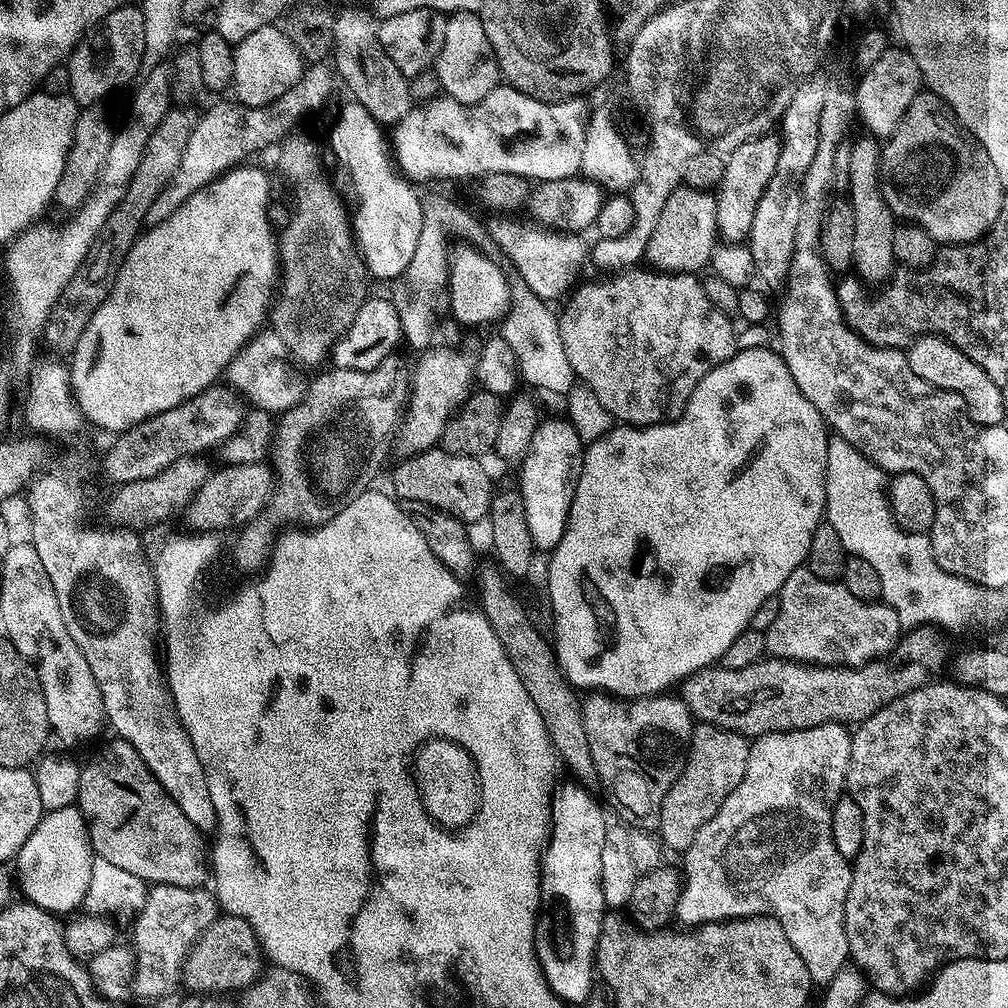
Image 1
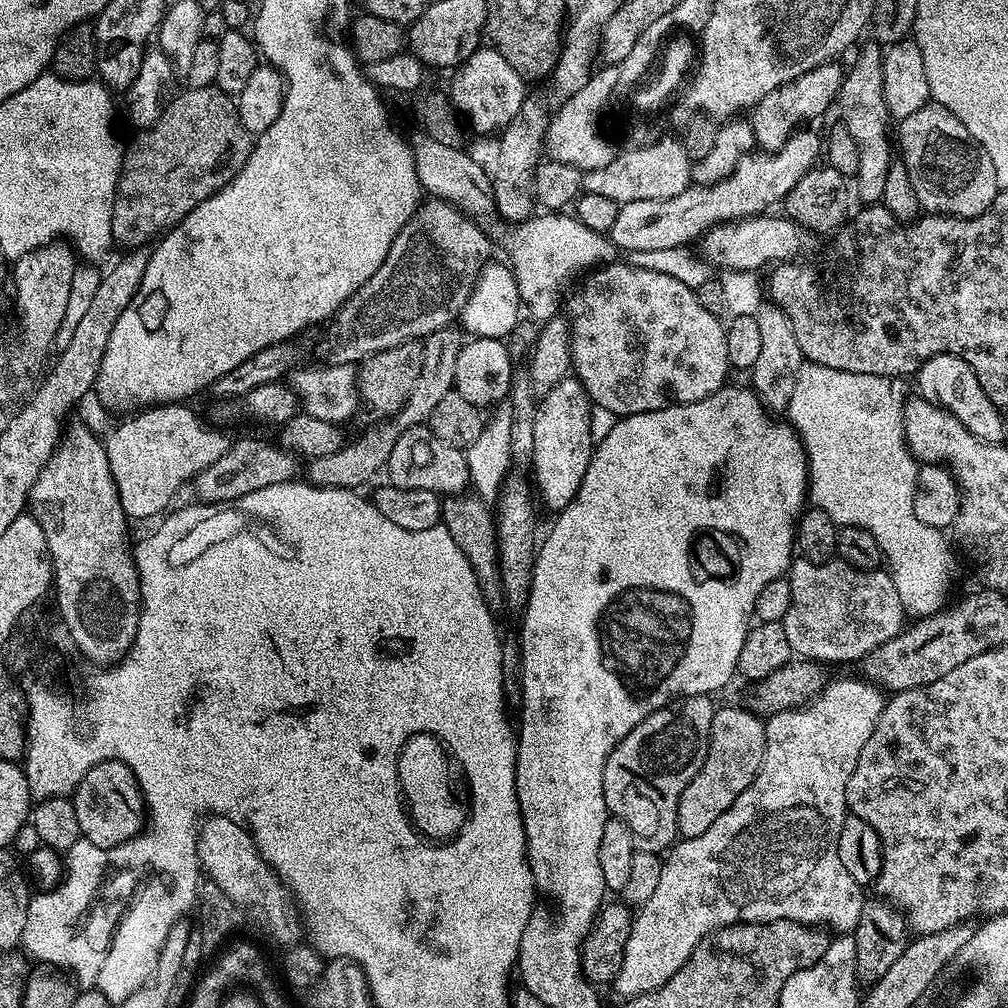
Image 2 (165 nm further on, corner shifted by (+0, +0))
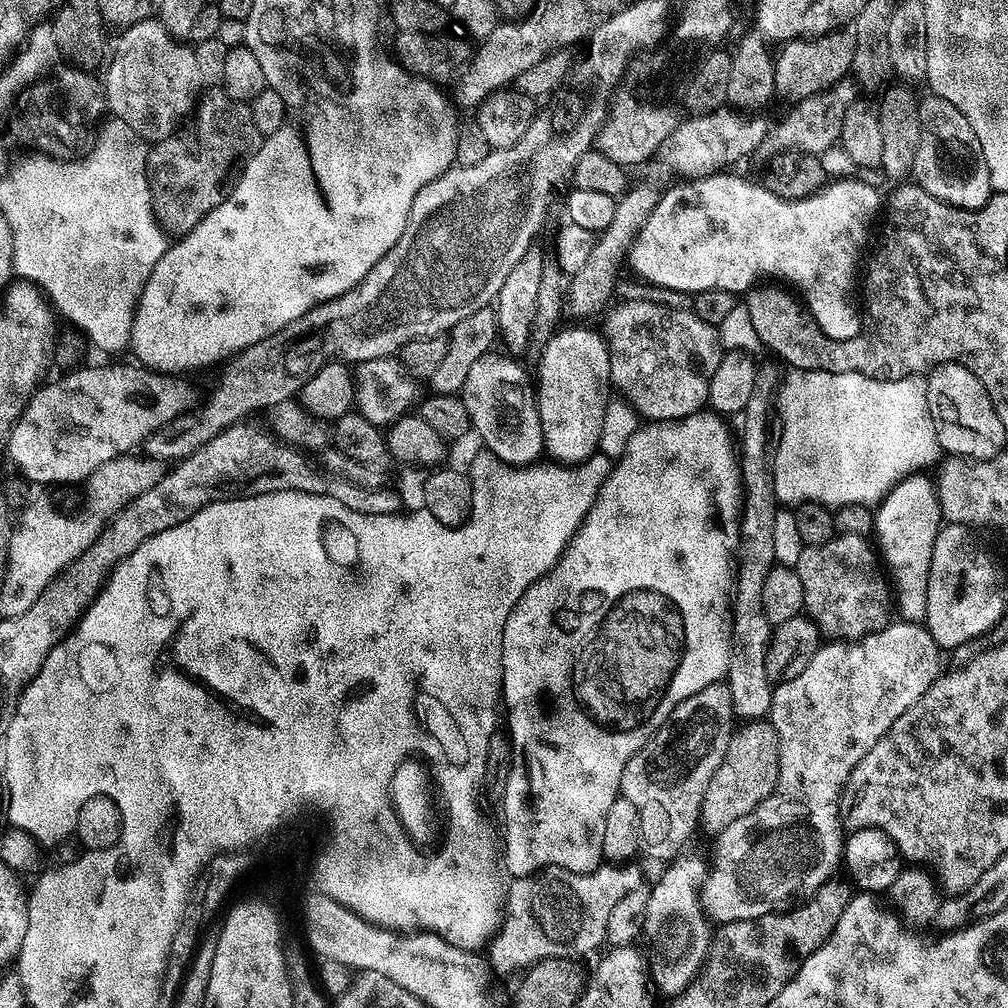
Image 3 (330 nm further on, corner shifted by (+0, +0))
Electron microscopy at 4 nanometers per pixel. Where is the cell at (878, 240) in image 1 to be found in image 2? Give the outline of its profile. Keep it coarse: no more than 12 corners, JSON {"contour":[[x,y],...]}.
{"contour":[[863,44],[847,65],[839,119],[858,146],[854,192],[883,201],[894,159],[882,94],[884,54]]}

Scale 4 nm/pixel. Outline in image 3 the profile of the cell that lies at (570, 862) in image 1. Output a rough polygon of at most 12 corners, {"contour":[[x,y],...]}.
{"contour":[[719,415],[626,442],[502,634],[502,864],[592,872],[728,675]]}

